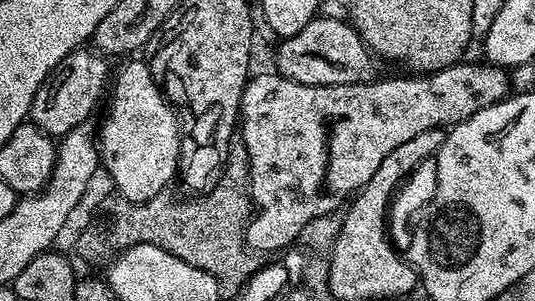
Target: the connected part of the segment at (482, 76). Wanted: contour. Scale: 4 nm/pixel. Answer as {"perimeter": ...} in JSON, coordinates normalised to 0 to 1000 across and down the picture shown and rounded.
{"perimeter":[[[858,203],[847,209],[841,223],[832,223],[826,236],[796,246],[781,243],[766,256],[774,262],[720,262],[720,256],[714,256],[697,276],[652,276],[650,282],[621,282],[617,292],[561,282],[553,269],[535,262],[529,249],[518,243],[507,243],[507,249],[477,246],[462,272],[452,312],[452,365],[449,372],[452,478],[464,495],[464,522],[467,525],[467,668],[479,691],[467,718],[465,741],[460,744],[462,824],[475,841],[520,831],[520,837],[525,837],[529,827],[540,824],[548,811],[542,804],[555,781],[563,784],[585,728],[626,711],[656,651],[675,635],[677,618],[695,588],[695,575],[703,575],[703,561],[710,561],[710,535],[718,535],[718,522],[725,522],[725,508],[733,508],[733,495],[742,495],[746,482],[755,482],[755,468],[793,442],[793,429],[815,429],[817,422],[839,429],[852,419],[860,402],[875,402],[875,389],[882,389],[882,375],[890,375],[897,362],[912,362],[912,349],[927,349],[935,332],[955,312],[955,239],[948,226],[925,223],[923,213],[907,203],[895,203],[895,209],[871,206]]]}

